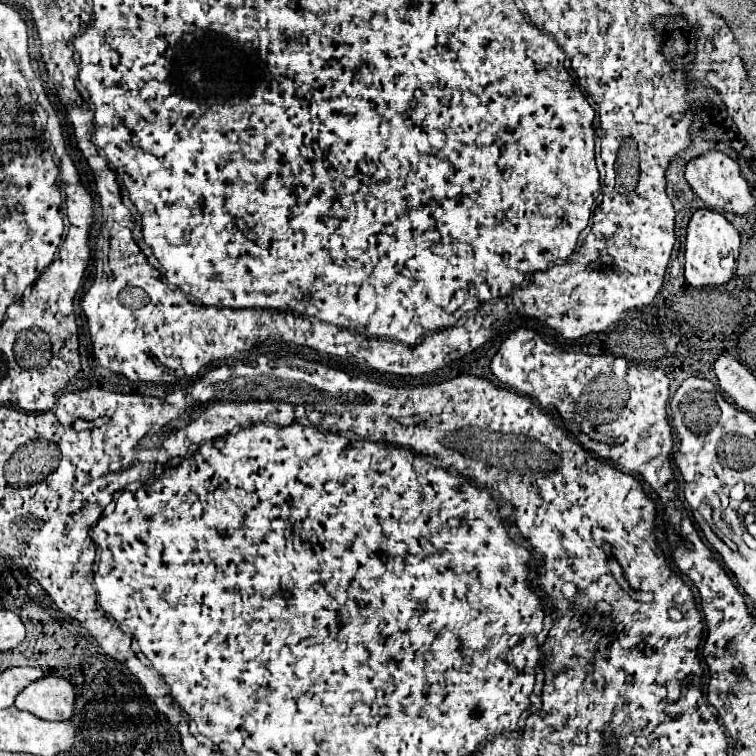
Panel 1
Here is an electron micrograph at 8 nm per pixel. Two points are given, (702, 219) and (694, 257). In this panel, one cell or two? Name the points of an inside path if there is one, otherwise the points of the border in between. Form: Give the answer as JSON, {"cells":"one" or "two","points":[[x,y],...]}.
{"cells":"one","points":[[704,239]]}

